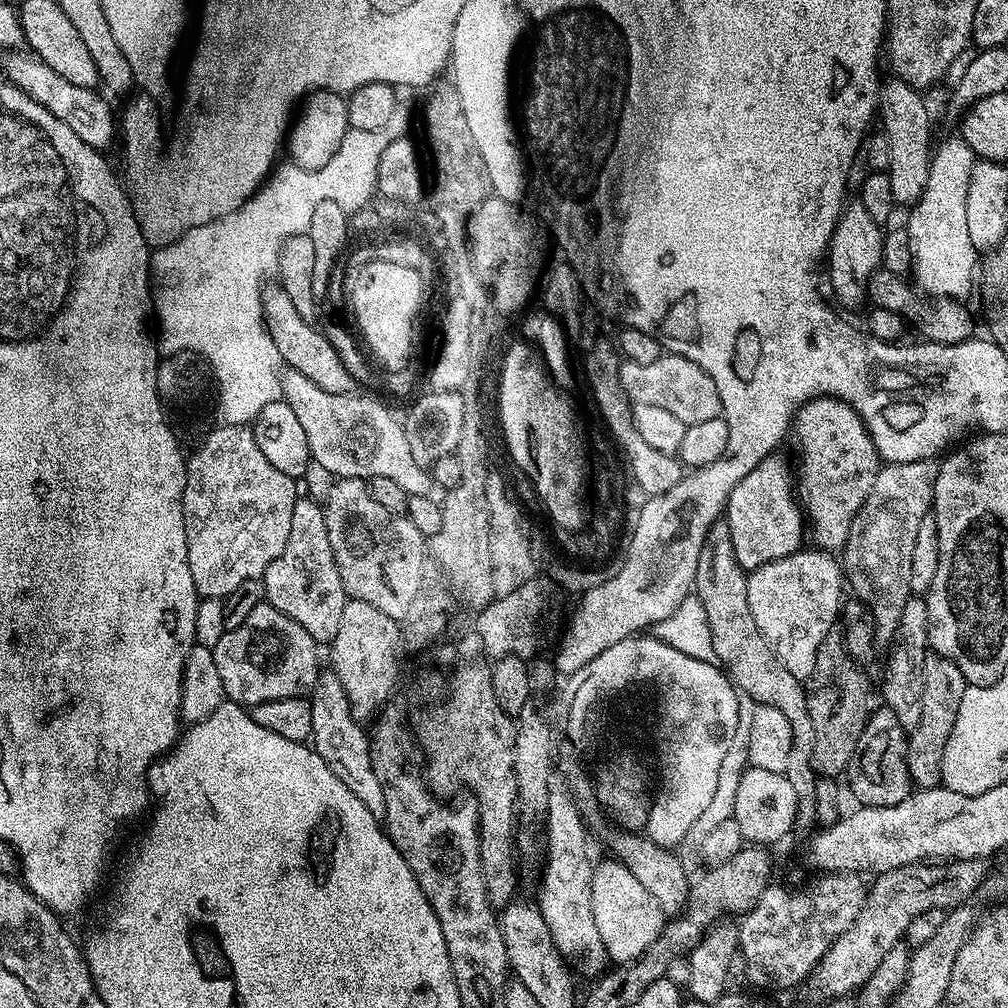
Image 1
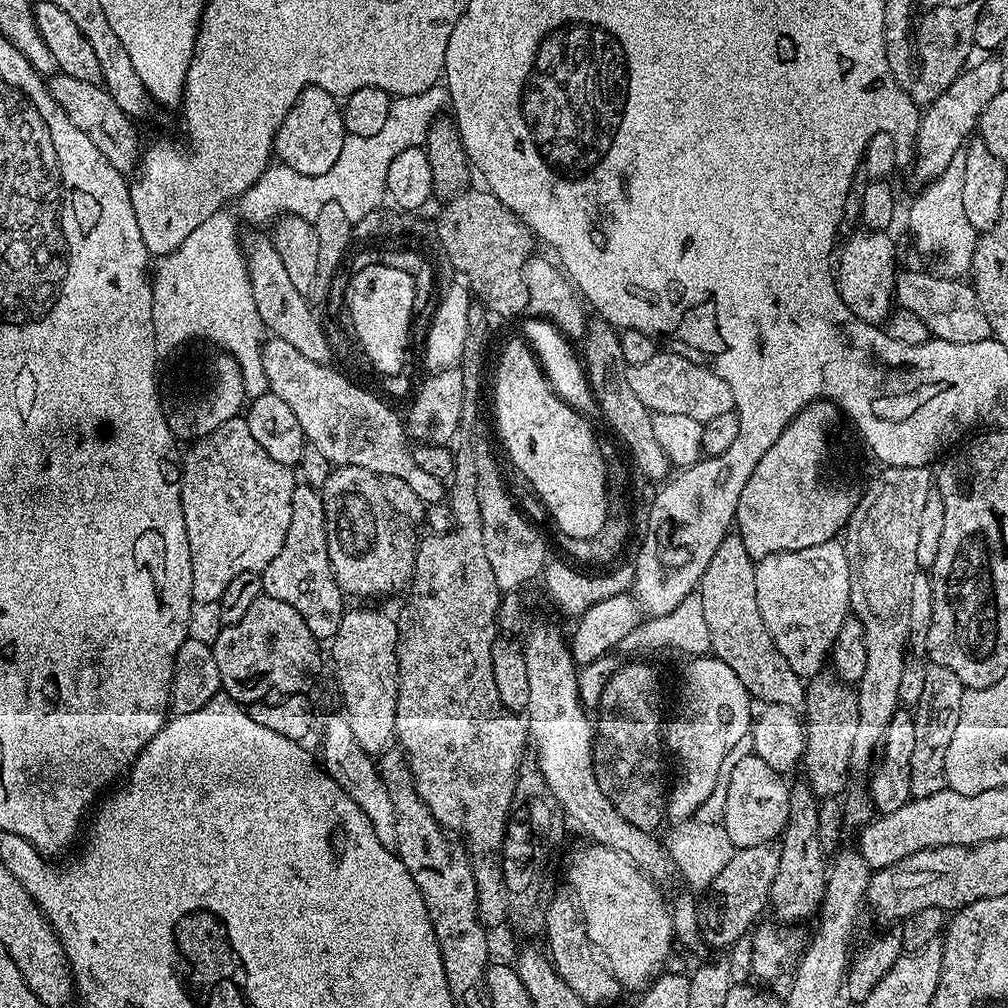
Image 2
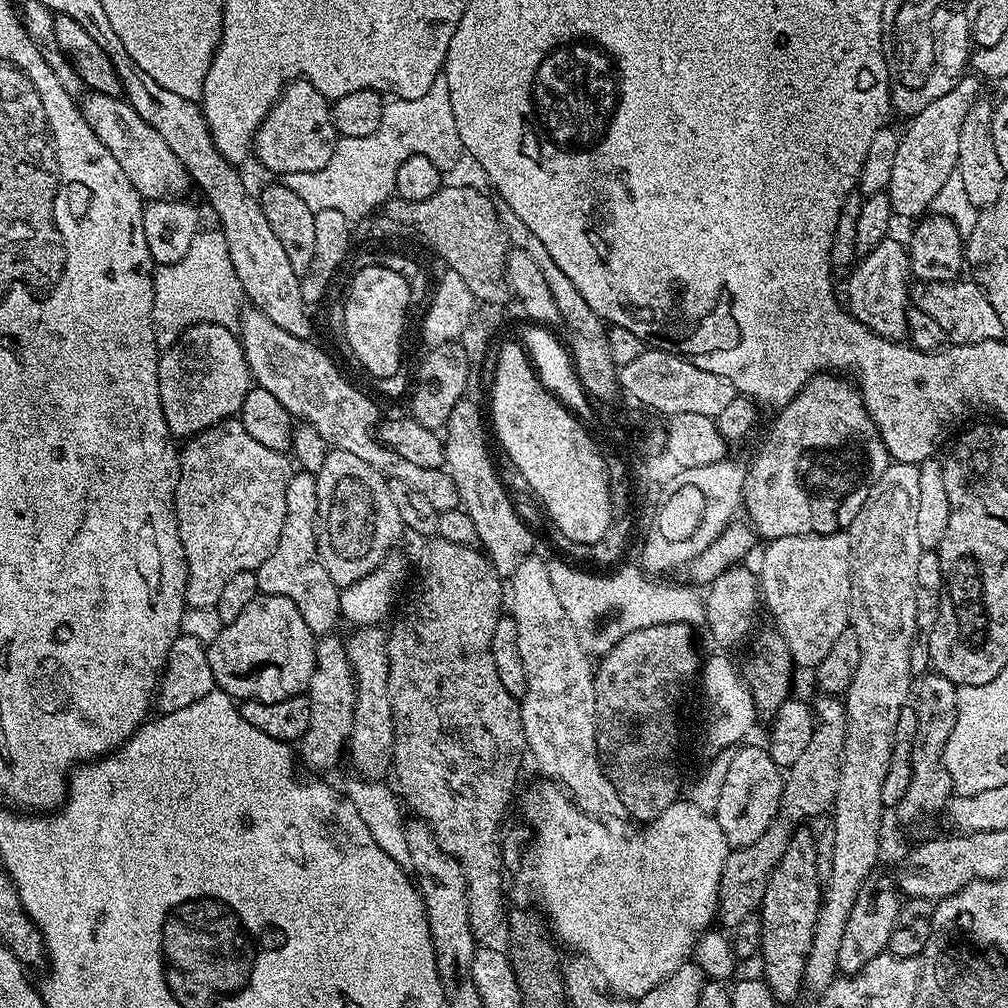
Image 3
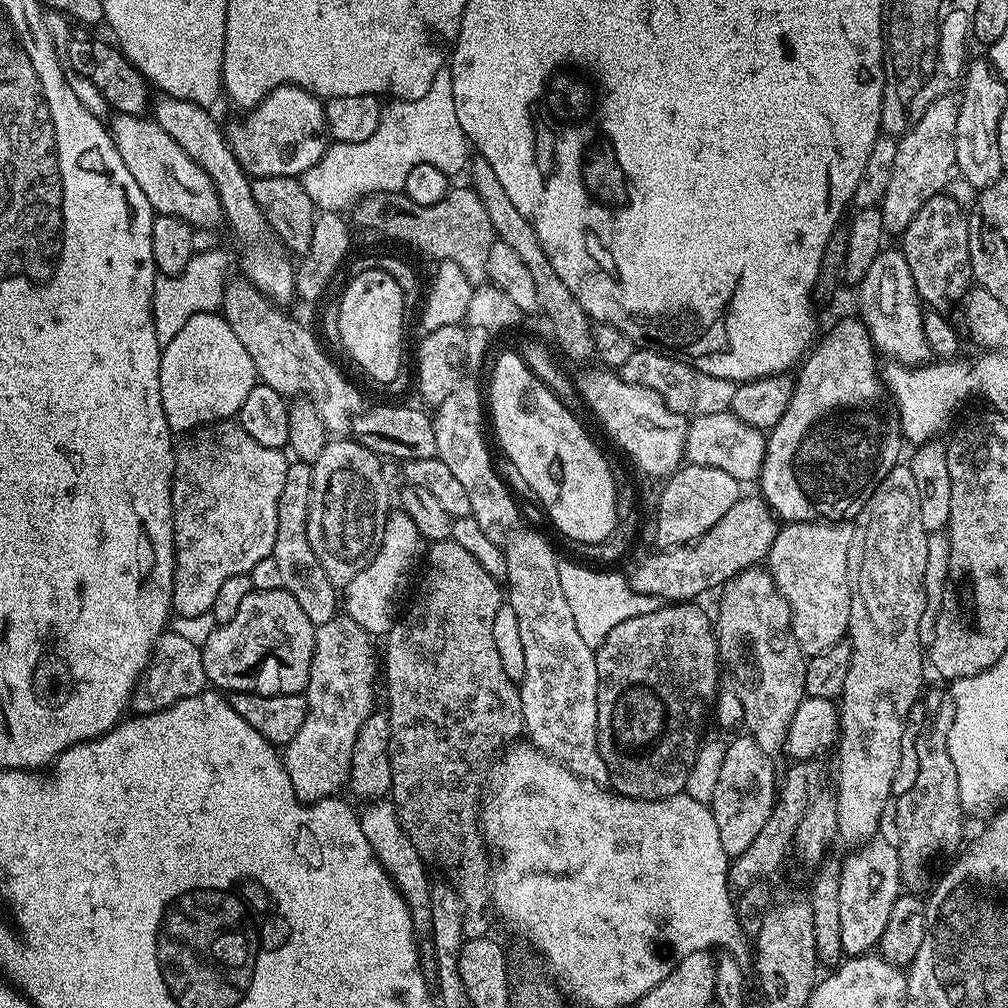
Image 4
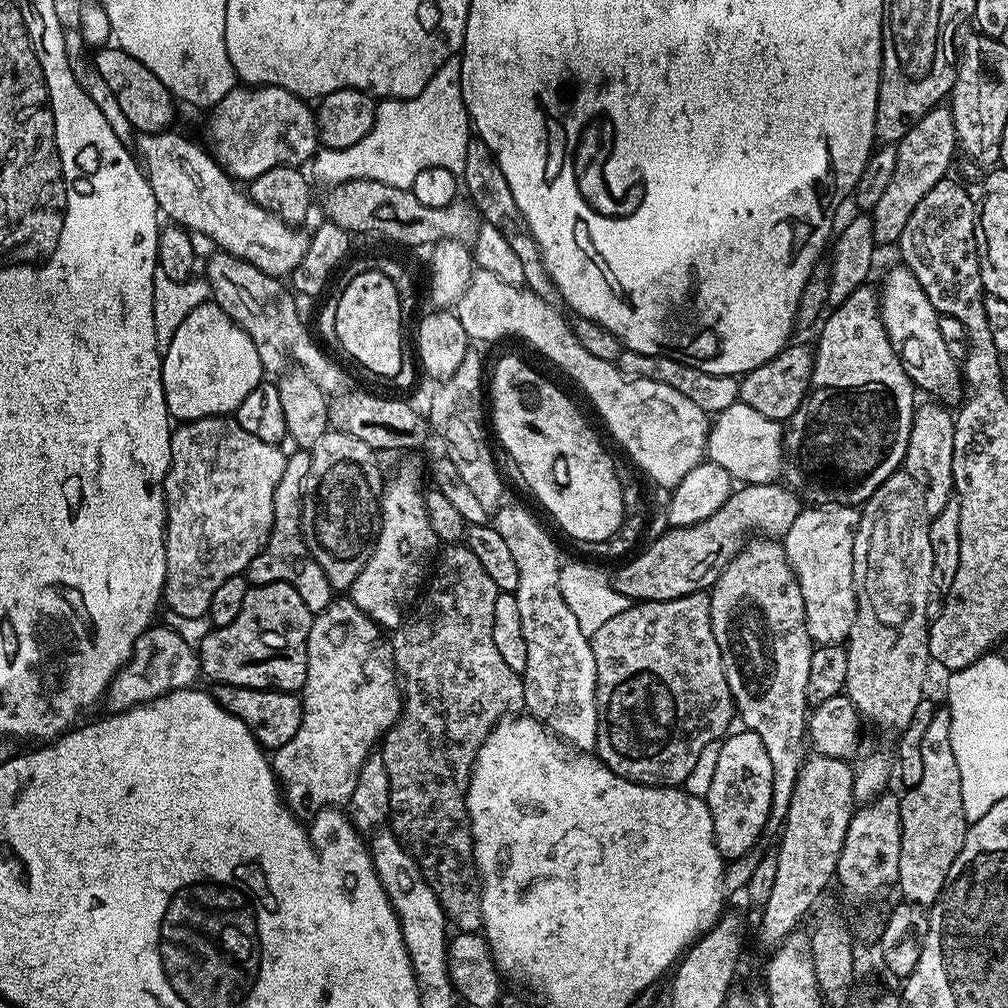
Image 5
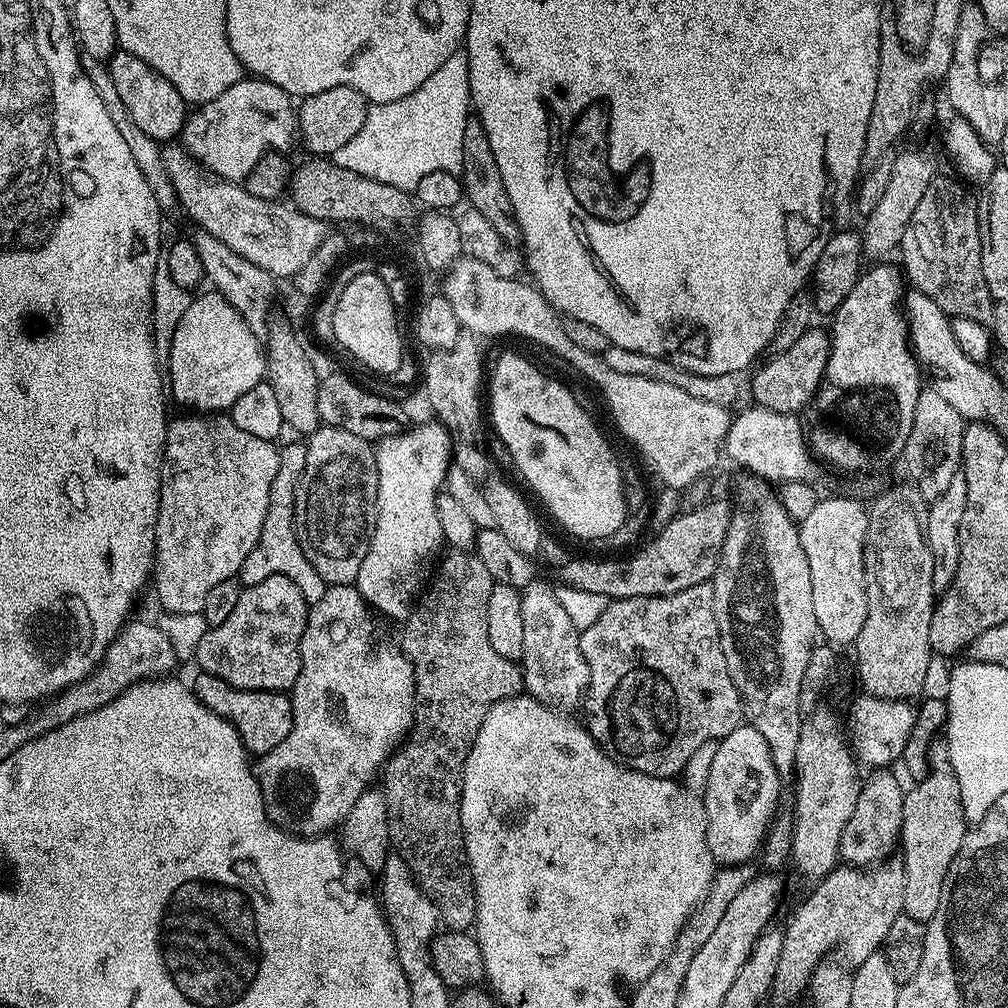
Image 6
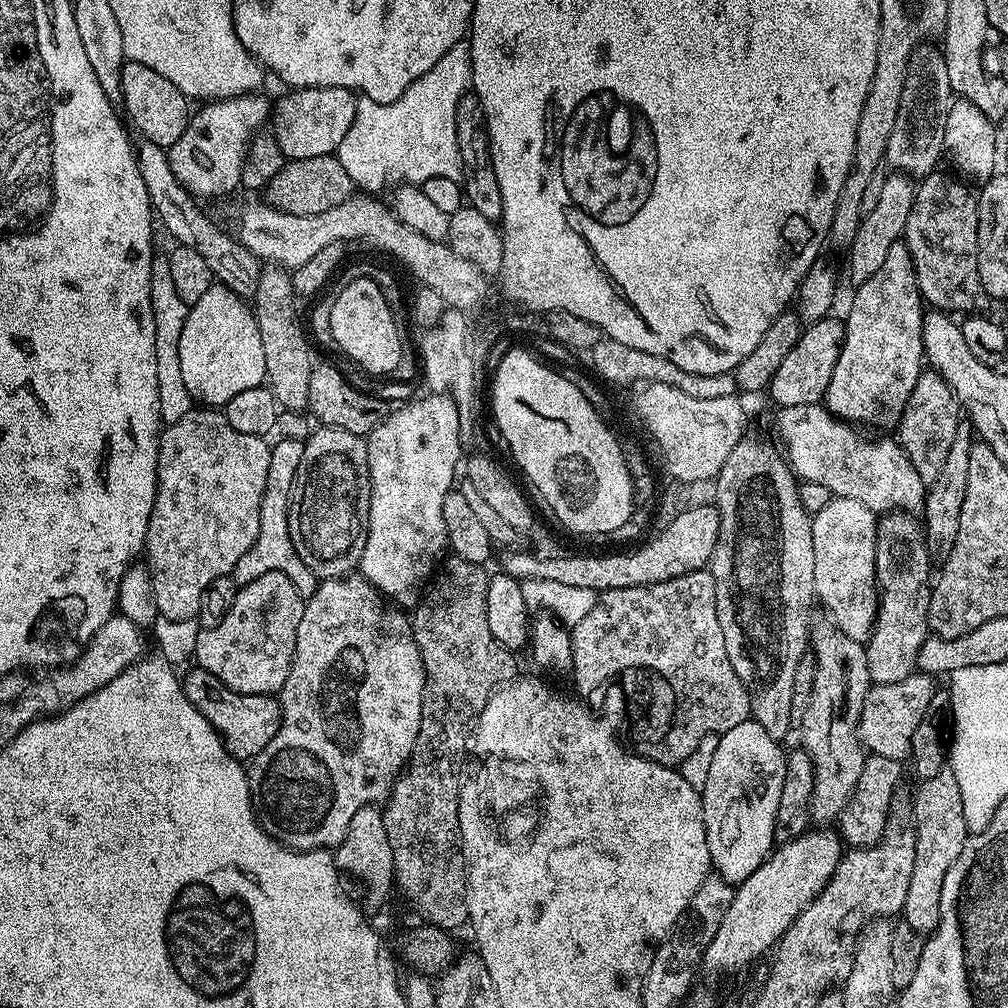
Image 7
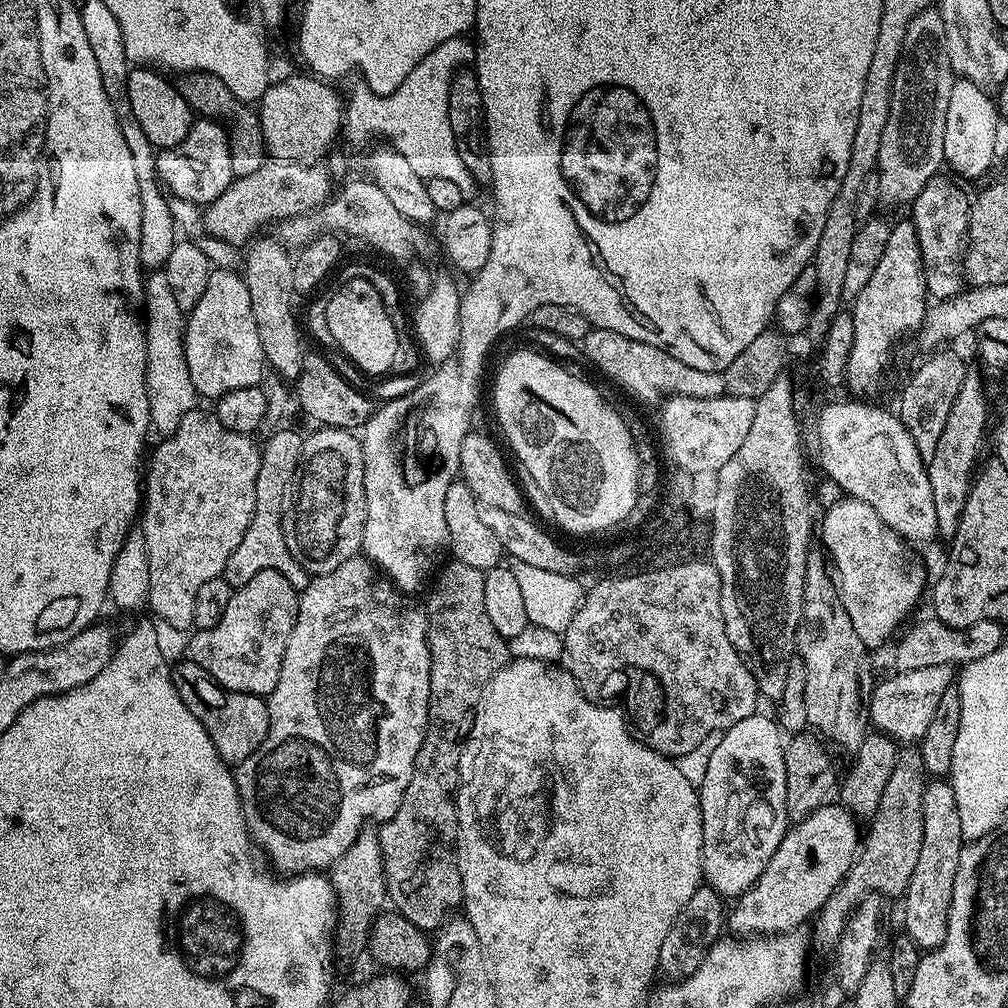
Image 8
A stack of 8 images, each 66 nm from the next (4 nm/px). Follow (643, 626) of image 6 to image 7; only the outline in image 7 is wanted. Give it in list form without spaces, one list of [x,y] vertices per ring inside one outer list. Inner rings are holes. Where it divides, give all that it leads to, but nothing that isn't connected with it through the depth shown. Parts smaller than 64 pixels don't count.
[[[703,570],[682,574],[681,577],[670,578],[654,585],[630,586],[628,589],[606,590],[599,593],[594,610],[582,618],[582,622],[571,625],[572,638],[572,671],[571,679],[576,679],[579,699],[587,703],[593,710],[604,708],[603,715],[613,718],[621,712],[624,715],[624,728],[628,736],[637,744],[639,755],[665,766],[678,766],[707,736],[720,736],[726,730],[734,730],[744,720],[749,719],[752,707],[746,694],[746,686],[734,674],[734,666],[730,666],[730,658],[726,654],[726,642],[722,638],[722,626],[718,626],[718,610],[716,609],[716,587],[711,571]]]

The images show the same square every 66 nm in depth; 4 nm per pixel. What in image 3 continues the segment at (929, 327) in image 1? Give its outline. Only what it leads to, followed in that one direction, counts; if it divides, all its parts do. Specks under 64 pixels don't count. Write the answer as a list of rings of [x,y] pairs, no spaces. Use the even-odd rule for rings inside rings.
[[[960,278],[953,281],[934,281],[932,283],[916,282],[910,288],[911,303],[918,310],[926,313],[931,320],[942,329],[945,337],[953,345],[977,344],[983,340],[1004,340],[1006,334],[1002,330],[1002,320],[998,318],[998,310],[994,310],[994,306],[990,306],[990,302],[986,298],[986,294],[980,289],[980,285],[971,278]]]

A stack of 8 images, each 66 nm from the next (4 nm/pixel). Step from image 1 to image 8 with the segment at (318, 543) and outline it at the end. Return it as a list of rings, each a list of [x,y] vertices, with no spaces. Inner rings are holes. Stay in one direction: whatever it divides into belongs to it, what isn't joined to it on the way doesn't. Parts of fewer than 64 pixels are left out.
[[[284,428],[276,432],[260,448],[260,465],[258,466],[258,482],[254,482],[254,514],[250,518],[250,526],[246,526],[246,534],[234,554],[224,567],[223,578],[233,590],[240,588],[254,574],[262,570],[278,570],[297,590],[302,590],[310,579],[310,573],[300,565],[286,547],[286,538],[280,523],[284,517],[286,493],[292,487],[292,479],[298,466],[298,458],[302,454],[304,436],[292,428]]]

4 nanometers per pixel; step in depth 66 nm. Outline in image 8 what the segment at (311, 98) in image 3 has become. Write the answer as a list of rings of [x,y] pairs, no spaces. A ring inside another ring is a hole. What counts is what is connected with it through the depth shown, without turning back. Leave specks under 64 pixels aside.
[[[207,118],[193,119],[188,136],[182,138],[178,146],[157,151],[155,155],[160,184],[172,196],[186,202],[207,206],[218,198],[218,194],[222,194],[222,190],[232,185],[234,177],[230,170],[230,146],[223,123]]]

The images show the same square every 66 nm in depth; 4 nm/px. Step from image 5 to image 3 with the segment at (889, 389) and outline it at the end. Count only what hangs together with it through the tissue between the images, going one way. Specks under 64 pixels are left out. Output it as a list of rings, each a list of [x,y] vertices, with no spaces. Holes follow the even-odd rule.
[[[817,374],[804,383],[804,389],[789,402],[784,408],[775,413],[776,421],[772,424],[772,429],[764,436],[764,445],[756,452],[756,457],[752,460],[752,465],[747,465],[744,473],[744,499],[742,501],[742,512],[747,523],[761,541],[777,540],[787,536],[805,536],[813,532],[814,534],[830,534],[831,532],[844,532],[858,518],[858,510],[868,497],[868,489],[873,488],[882,478],[882,474],[888,469],[890,457],[886,446],[882,442],[880,432],[876,429],[868,417],[867,410],[864,409],[864,397],[861,396],[859,388],[855,387],[851,379],[840,374]]]

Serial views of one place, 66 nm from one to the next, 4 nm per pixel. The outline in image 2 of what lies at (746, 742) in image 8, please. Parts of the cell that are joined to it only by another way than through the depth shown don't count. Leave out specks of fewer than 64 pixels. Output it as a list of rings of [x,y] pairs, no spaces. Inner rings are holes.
[[[755,754],[741,756],[726,786],[726,814],[723,826],[733,849],[773,843],[788,825],[790,784]]]

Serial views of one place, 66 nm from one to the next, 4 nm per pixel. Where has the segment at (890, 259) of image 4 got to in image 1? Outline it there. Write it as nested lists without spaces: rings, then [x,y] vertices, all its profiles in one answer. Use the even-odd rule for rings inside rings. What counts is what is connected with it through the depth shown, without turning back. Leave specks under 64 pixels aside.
[[[861,202],[849,203],[840,214],[840,221],[836,224],[836,229],[832,235],[832,243],[828,245],[826,253],[826,264],[832,269],[828,276],[832,279],[832,292],[848,308],[856,308],[863,300],[866,300],[866,285],[872,276],[881,267],[880,259],[884,256],[884,232],[881,221],[870,218],[870,210]]]

